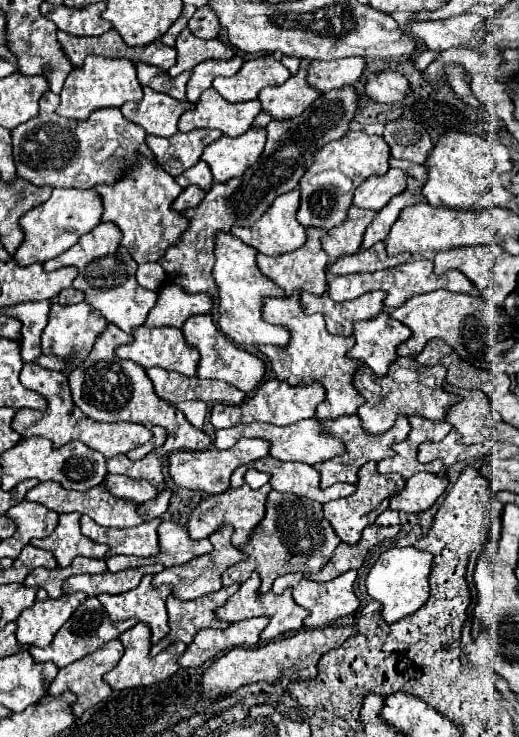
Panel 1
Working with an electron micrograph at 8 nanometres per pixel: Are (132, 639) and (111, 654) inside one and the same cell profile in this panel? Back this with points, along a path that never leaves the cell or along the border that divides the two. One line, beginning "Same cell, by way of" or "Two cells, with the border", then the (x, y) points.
Two cells, with the border (112, 691), (112, 688), (103, 680), (103, 676), (109, 670), (112, 670), (123, 657), (124, 648), (119, 639)

